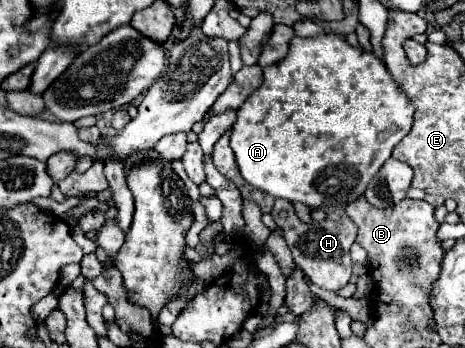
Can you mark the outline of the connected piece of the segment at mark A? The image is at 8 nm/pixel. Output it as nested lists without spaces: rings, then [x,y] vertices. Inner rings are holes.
[[[331,32],[317,38],[297,36],[291,42],[289,56],[271,68],[263,68],[263,76],[261,88],[237,110],[231,148],[245,182],[273,198],[301,202],[311,210],[347,206],[367,190],[369,180],[411,128],[415,108],[399,92],[385,64],[373,52],[349,46],[343,36]]]

